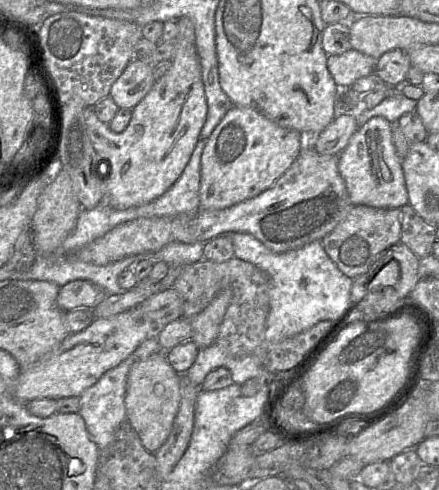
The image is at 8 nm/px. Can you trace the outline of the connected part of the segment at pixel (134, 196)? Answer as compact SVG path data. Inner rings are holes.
M187 16L178 19L178 35L172 62L171 69L156 80L147 95L133 108L130 123L123 132L113 132L109 124L98 119L93 107L85 108L84 118L92 145L100 159L108 164L105 202L113 208L128 209L141 206L163 195L182 174L200 139L208 104L196 49L195 25Z

